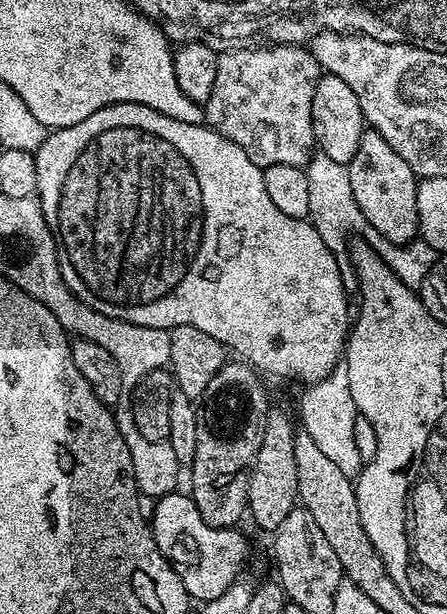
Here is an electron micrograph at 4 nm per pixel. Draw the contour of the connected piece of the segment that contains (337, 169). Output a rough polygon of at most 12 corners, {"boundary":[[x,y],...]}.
{"boundary":[[316,149],[308,221],[341,256],[350,233],[371,225],[353,196],[347,165]]}

